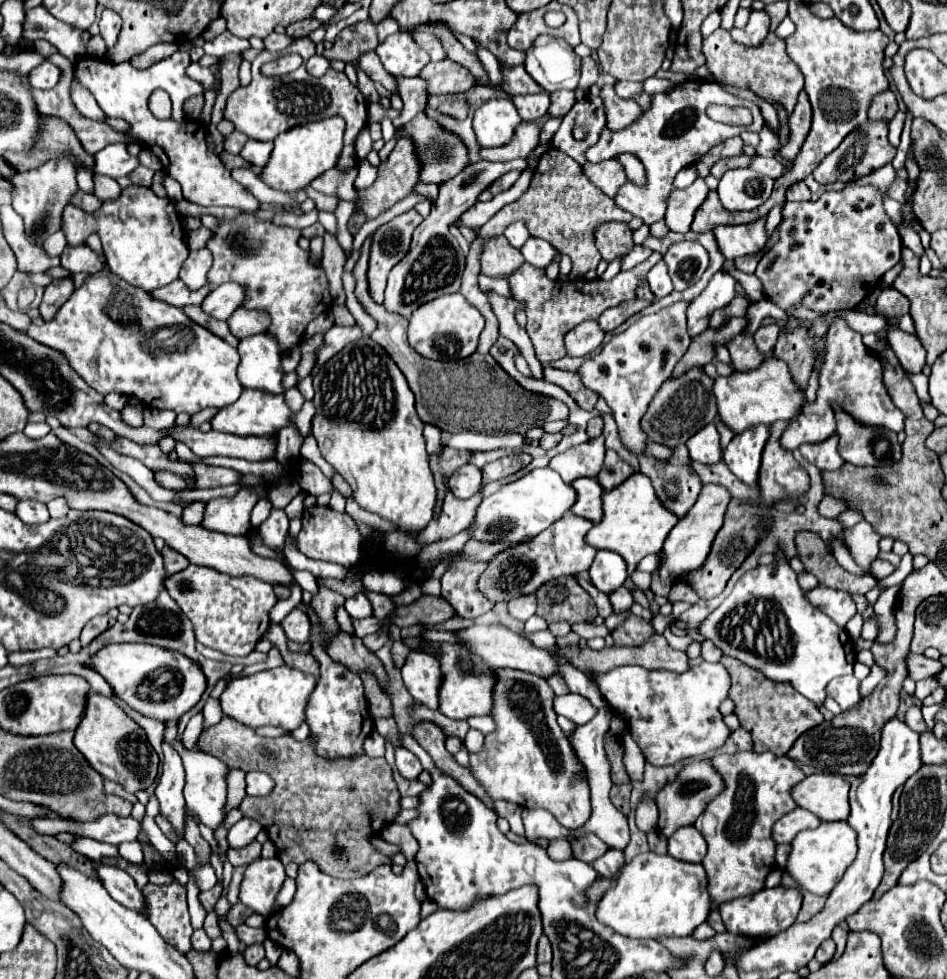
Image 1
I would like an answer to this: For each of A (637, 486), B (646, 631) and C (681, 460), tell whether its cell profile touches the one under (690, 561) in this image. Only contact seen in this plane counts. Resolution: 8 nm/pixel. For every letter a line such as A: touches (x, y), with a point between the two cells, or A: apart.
A: touches (666, 536)
B: apart
C: touches (692, 504)

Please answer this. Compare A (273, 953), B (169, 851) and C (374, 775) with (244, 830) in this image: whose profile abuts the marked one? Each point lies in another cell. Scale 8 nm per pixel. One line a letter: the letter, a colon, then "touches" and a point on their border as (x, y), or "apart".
A: apart
B: apart
C: touches (255, 820)

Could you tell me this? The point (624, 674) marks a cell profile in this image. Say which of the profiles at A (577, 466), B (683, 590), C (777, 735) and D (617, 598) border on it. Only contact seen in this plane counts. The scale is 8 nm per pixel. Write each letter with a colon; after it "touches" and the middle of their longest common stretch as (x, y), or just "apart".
A: apart
B: apart
C: touches (729, 676)
D: apart

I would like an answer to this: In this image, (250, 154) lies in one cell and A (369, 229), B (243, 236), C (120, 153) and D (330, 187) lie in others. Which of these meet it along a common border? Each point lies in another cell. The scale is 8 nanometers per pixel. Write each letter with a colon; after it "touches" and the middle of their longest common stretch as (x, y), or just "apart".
A: apart
B: apart
C: apart
D: apart

